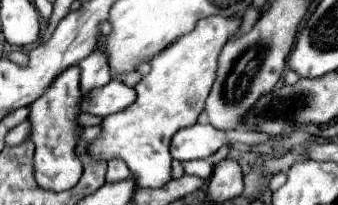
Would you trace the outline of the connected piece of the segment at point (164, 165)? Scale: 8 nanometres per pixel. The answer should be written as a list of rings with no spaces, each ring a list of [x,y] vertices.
[[[224,16],[202,18],[188,36],[180,36],[176,42],[150,58],[150,72],[134,86],[138,94],[136,102],[118,114],[102,118],[102,132],[90,142],[88,154],[106,162],[114,158],[124,160],[140,188],[164,186],[172,178],[170,140],[180,128],[196,124],[216,76],[220,50],[238,26],[240,20]]]

